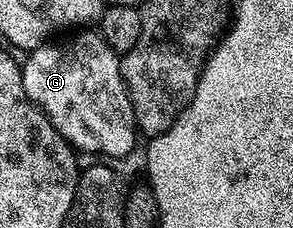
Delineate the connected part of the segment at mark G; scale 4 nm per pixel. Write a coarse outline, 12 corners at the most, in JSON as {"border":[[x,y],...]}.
{"border":[[101,33],[43,44],[24,92],[75,151],[122,158],[136,123]]}

